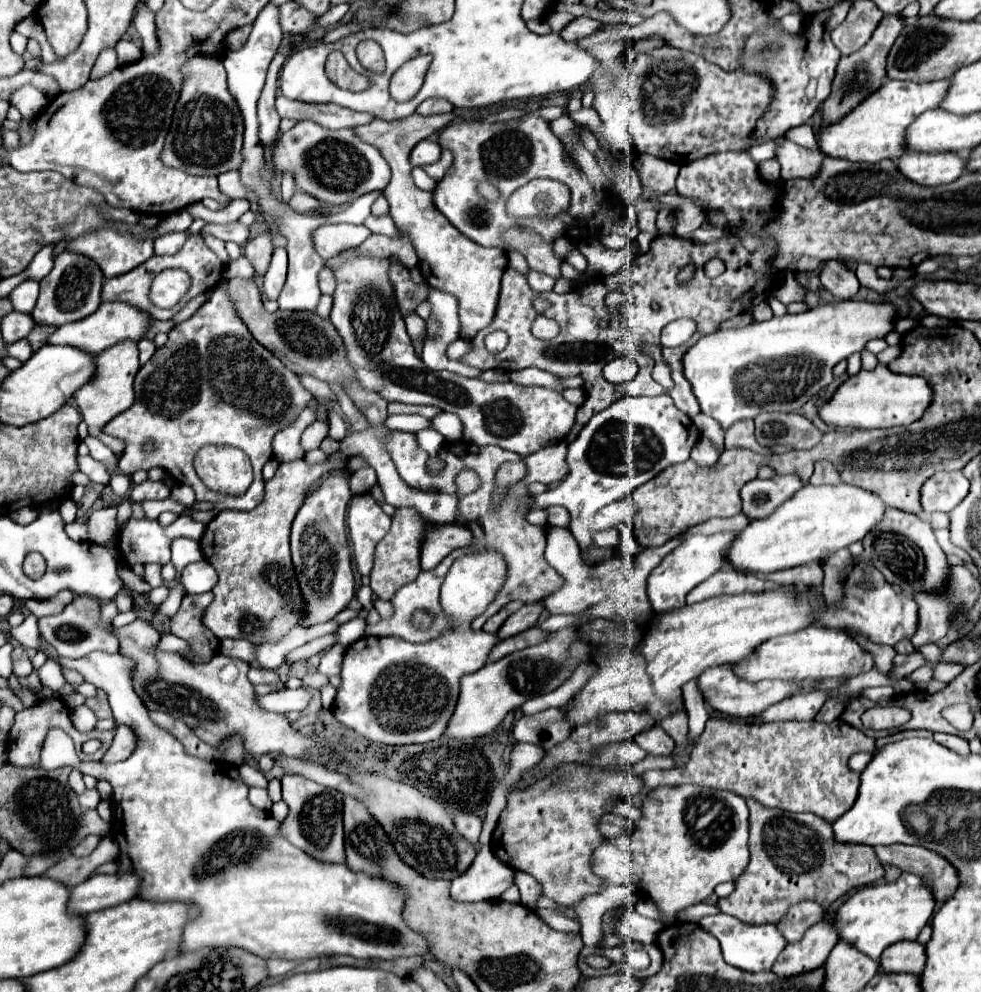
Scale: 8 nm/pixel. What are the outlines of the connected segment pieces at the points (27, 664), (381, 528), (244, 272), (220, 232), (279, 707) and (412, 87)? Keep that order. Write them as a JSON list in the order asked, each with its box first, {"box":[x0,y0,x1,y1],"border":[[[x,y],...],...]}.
[{"box":[11,645,33,677],"border":[[[21,645],[13,649],[13,655],[11,655],[11,657],[13,657],[13,673],[15,673],[17,677],[23,677],[23,675],[33,673],[31,659],[29,659],[27,651],[25,651]]]},{"box":[347,493,389,575],"border":[[[369,493],[355,495],[351,499],[349,513],[347,513],[347,527],[353,541],[355,565],[361,575],[371,573],[375,547],[383,539],[383,535],[389,531],[387,521],[389,521],[387,515]]]},{"box":[225,255,255,279],"border":[[[241,255],[237,261],[229,263],[227,269],[225,269],[225,277],[227,279],[233,279],[233,277],[253,277],[253,275],[255,275],[255,271],[253,271],[253,267],[251,267],[251,263],[249,263],[249,259],[245,255]]]},{"box":[203,221,249,245],"border":[[[239,221],[235,223],[227,223],[227,225],[207,225],[203,229],[203,233],[211,233],[215,235],[217,239],[223,239],[223,241],[235,241],[237,245],[243,245],[247,239],[249,239],[249,225],[243,225]]]},{"box":[259,687,309,711],"border":[[[303,687],[298,689],[285,688],[279,693],[267,693],[259,697],[259,705],[267,711],[303,711],[309,705],[309,693]]]},{"box":[393,57,431,101],"border":[[[417,57],[417,59],[405,63],[393,75],[393,97],[397,101],[413,99],[419,93],[429,63],[431,63],[431,57]]]}]

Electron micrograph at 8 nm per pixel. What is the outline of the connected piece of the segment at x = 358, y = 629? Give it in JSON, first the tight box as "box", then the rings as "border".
{"box":[337,619,367,647],"border":[[[353,619],[353,621],[345,623],[345,625],[341,625],[339,631],[337,631],[339,643],[341,643],[343,647],[349,647],[349,645],[355,643],[357,639],[361,639],[361,637],[365,635],[365,625],[367,625],[365,619]]]}

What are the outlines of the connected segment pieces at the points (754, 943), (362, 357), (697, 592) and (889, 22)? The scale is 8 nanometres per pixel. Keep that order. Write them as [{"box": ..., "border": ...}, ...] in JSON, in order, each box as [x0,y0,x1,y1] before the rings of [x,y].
[{"box":[699,915,787,973],"border":[[[711,915],[711,917],[703,917],[699,923],[705,931],[709,931],[713,937],[723,937],[727,941],[719,941],[721,949],[723,949],[723,957],[729,965],[739,967],[743,971],[749,973],[759,973],[759,971],[771,971],[775,959],[779,957],[779,953],[783,951],[783,947],[787,945],[787,941],[783,939],[783,933],[777,929],[775,923],[763,923],[763,925],[751,925],[751,923],[743,923],[731,915]]]},{"box":[329,249,577,455],"border":[[[355,249],[347,251],[353,251],[351,259],[341,263],[339,271],[333,271],[337,289],[333,293],[333,309],[329,317],[349,349],[347,357],[355,367],[361,385],[383,395],[387,401],[397,401],[389,403],[389,415],[417,413],[433,419],[441,411],[449,411],[463,421],[465,441],[475,445],[499,445],[519,455],[531,455],[547,447],[547,443],[561,441],[569,433],[575,423],[577,407],[565,401],[559,391],[545,387],[519,387],[511,381],[487,383],[481,379],[459,377],[451,371],[429,371],[419,355],[415,355],[403,315],[395,303],[391,279],[387,275],[389,261],[359,255]]]},{"box":[687,568,779,603],"border":[[[723,568],[711,575],[711,579],[699,583],[695,589],[687,593],[687,603],[699,603],[709,597],[725,595],[725,593],[743,593],[743,591],[765,591],[765,589],[775,589],[779,587],[773,581],[759,579],[755,574],[740,574],[731,568]]]},{"box":[823,15,903,123],"border":[[[887,15],[881,19],[873,37],[859,51],[847,55],[847,57],[841,57],[841,61],[837,65],[837,75],[833,79],[831,95],[823,101],[823,121],[825,123],[837,123],[839,119],[843,119],[843,115],[847,115],[847,111],[855,109],[859,103],[863,103],[863,99],[867,99],[867,95],[873,95],[875,89],[879,89],[883,85],[883,81],[887,77],[885,59],[895,43],[895,39],[899,37],[901,29],[903,29],[903,21],[899,19],[899,15]]]}]

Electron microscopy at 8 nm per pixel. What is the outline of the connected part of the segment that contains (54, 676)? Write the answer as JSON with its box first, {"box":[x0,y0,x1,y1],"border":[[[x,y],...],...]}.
{"box":[37,659,65,693],"border":[[[47,659],[45,665],[37,669],[37,675],[41,679],[41,685],[51,689],[53,693],[59,693],[59,689],[65,685],[65,677],[61,673],[61,667],[51,659]]]}

